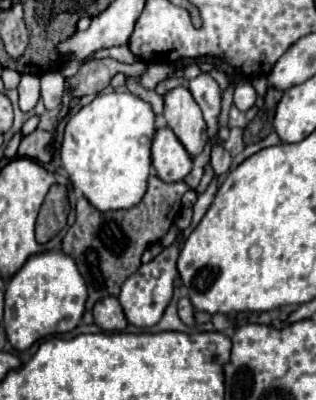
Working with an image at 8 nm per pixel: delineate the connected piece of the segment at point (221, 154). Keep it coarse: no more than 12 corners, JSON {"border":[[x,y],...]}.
{"border":[[212,148],[214,176],[228,172],[232,164],[230,156],[224,148]]}

